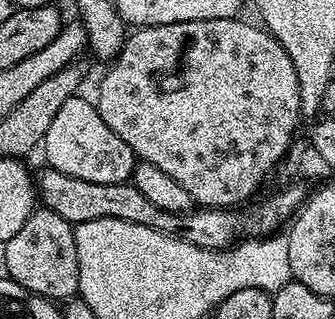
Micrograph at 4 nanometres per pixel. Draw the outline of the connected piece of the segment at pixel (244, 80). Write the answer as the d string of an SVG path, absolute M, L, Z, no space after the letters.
M236 17L230 19L206 19L205 21L187 21L186 23L170 23L169 25L146 25L137 28L135 31L127 34L122 51L116 58L107 66L108 74L100 81L100 90L97 91L96 97L94 96L94 104L98 112L102 115L102 119L106 123L106 127L110 127L110 131L114 131L114 135L118 135L118 139L122 139L122 143L126 143L136 154L140 161L146 163L154 163L154 167L166 171L166 175L170 175L170 179L175 179L182 187L186 187L186 191L190 191L193 202L197 206L207 207L210 209L227 209L229 207L240 207L248 201L260 189L260 184L271 175L276 169L276 164L281 160L282 162L288 156L288 150L293 148L294 141L292 136L296 133L296 128L302 124L300 116L300 92L298 91L298 75L294 71L294 63L290 59L290 55L282 47L282 43L278 43L278 39L273 37L267 29L261 27L259 24L251 25L248 21L240 21Z

